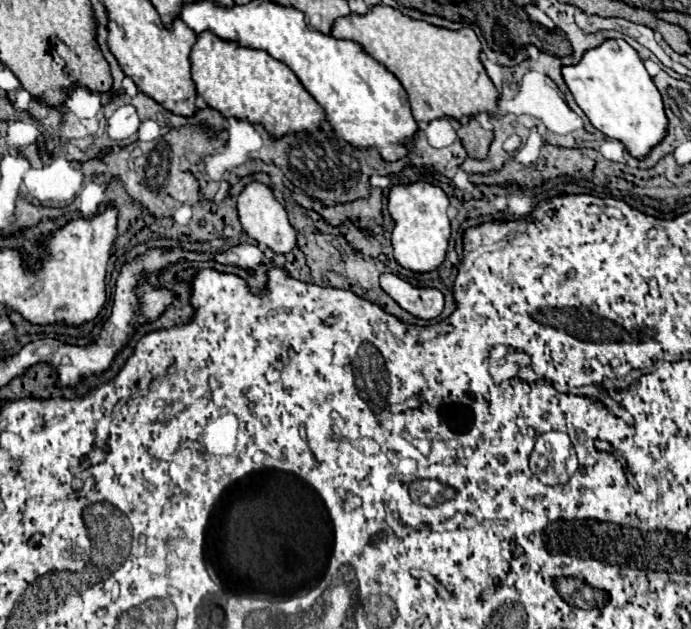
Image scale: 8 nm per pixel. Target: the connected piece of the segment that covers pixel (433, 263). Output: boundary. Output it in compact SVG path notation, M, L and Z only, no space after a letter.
M412 181L394 185L388 193L388 213L394 221L392 247L396 261L416 273L426 273L436 269L446 255L450 221L448 221L448 197L446 193L426 181Z

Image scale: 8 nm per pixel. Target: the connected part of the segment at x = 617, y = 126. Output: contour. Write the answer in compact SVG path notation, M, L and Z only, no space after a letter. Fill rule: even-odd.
M606 39L598 47L592 47L588 51L584 51L582 57L580 57L580 61L576 65L562 65L562 77L564 77L570 93L574 95L574 101L586 113L586 117L590 119L590 123L598 131L602 131L606 137L622 141L624 147L634 157L642 159L666 135L668 119L664 115L662 97L660 97L660 93L658 93L652 77L644 69L642 59L638 57L638 53L624 39Z

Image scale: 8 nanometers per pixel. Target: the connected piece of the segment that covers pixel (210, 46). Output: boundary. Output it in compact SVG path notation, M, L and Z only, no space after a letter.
M202 31L190 51L190 69L196 91L206 105L218 109L224 117L232 115L236 119L260 123L274 137L316 131L324 121L322 107L304 89L294 71L266 51L242 47L234 41L212 35L212 31Z

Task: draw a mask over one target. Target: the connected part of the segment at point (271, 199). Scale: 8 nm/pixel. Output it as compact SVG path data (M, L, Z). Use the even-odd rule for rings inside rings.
M250 181L238 197L238 215L240 215L242 229L248 233L248 237L258 241L262 247L270 247L276 253L288 253L294 249L296 231L288 223L284 207L278 203L278 199L274 197L274 193L268 185L264 185L260 181Z

